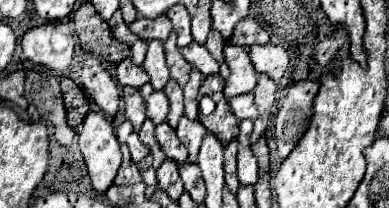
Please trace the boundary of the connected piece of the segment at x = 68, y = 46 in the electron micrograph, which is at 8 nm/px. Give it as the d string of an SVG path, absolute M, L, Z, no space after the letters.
M46 23L28 29L20 45L26 59L54 71L64 71L72 61L76 39L68 23Z

